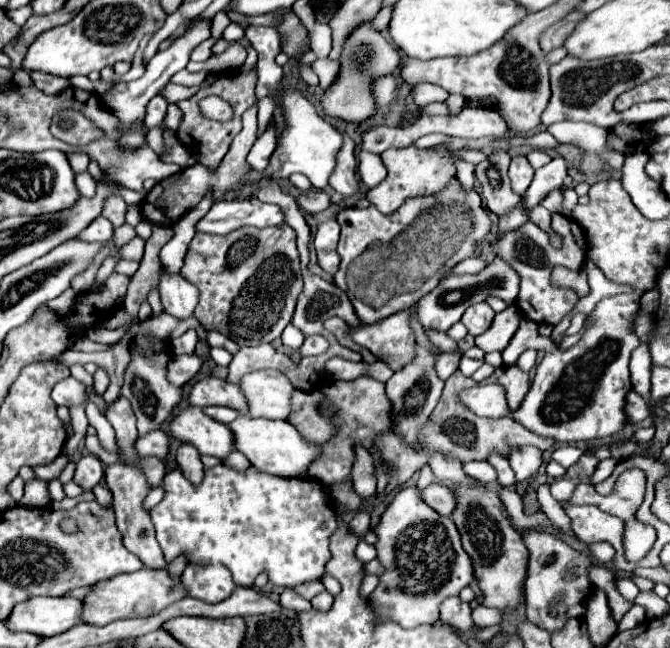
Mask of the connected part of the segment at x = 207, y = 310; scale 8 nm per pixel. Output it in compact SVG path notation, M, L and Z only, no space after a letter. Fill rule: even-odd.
M287 225L267 229L241 227L221 237L195 233L181 275L201 293L195 309L199 323L205 329L227 335L241 347L277 339L291 323L297 297L303 291L295 231Z

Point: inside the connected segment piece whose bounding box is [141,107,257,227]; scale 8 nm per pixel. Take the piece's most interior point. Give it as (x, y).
(170, 199)

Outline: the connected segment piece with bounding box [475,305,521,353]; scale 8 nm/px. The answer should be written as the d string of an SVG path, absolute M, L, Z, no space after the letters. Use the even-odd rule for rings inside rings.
M513 305L507 307L505 311L495 315L489 331L475 337L475 345L481 347L485 353L503 351L509 345L515 331L519 329L519 321L521 321L521 311L515 311Z

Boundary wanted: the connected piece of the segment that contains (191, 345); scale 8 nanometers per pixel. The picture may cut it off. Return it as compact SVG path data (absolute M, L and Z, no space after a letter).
M189 329L181 337L171 341L171 349L173 349L175 355L191 355L195 351L195 345L197 345L195 329Z

